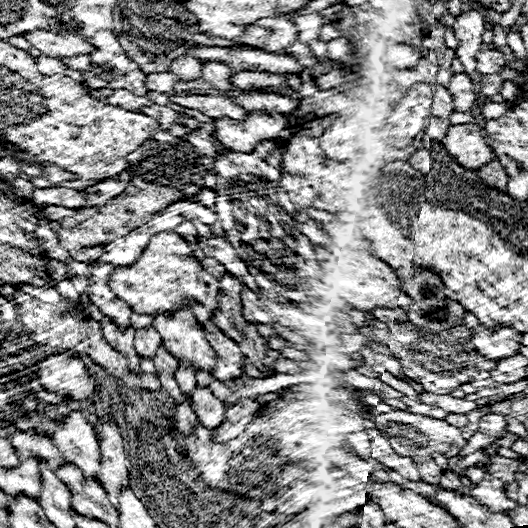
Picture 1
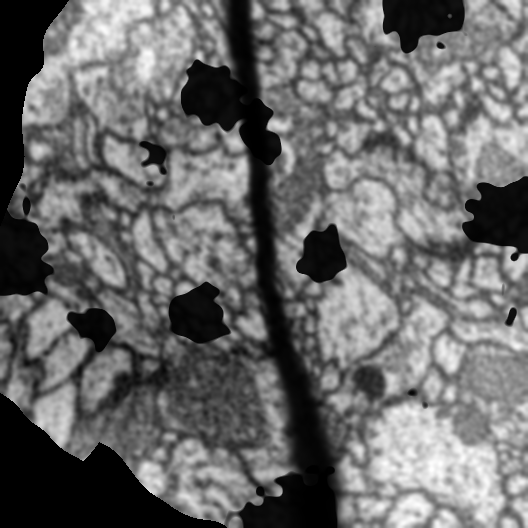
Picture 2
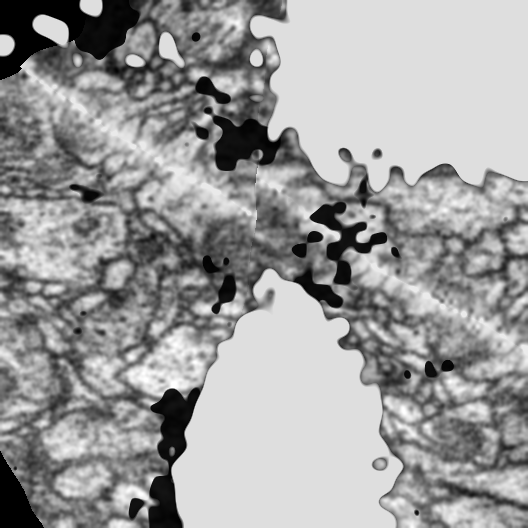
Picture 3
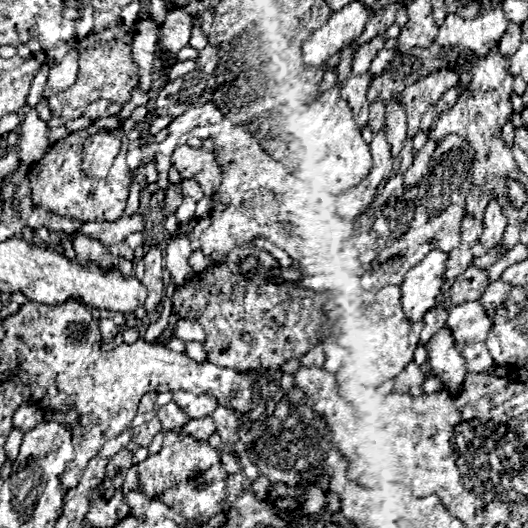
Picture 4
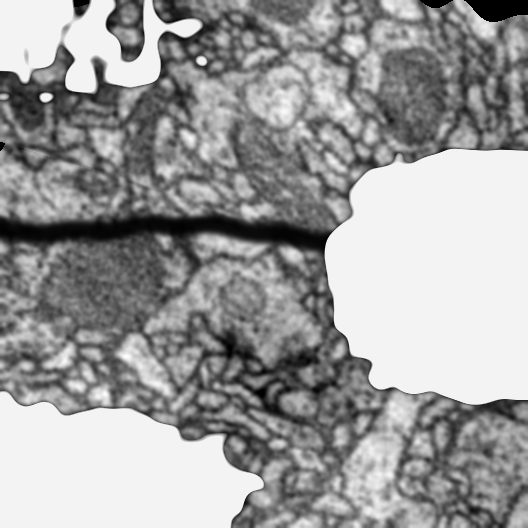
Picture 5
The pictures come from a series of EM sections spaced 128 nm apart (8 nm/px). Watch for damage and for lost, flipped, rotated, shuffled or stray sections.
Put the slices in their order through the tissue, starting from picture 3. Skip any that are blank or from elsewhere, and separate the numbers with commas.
3, 1, 2, 5, 4

